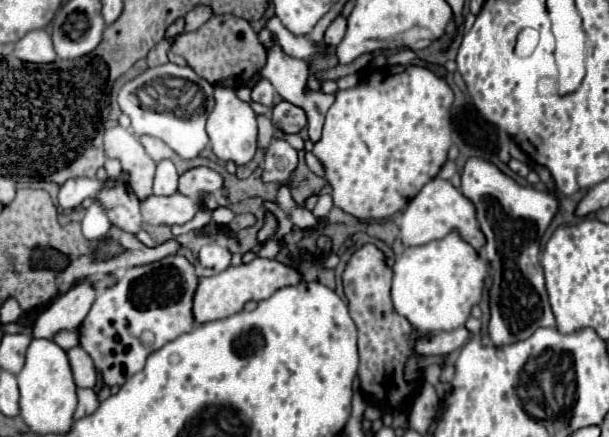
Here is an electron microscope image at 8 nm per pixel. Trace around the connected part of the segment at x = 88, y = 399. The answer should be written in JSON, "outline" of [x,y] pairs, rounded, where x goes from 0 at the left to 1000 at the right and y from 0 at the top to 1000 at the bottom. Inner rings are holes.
{"outline":[[[128,890],[125,904],[128,904],[128,927],[122,941],[122,959],[135,959],[138,950],[148,950],[158,941],[161,908],[158,908],[154,890]]]}

